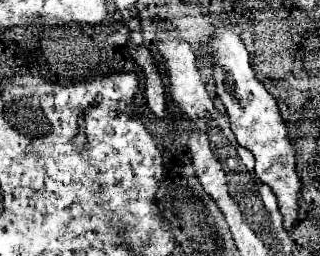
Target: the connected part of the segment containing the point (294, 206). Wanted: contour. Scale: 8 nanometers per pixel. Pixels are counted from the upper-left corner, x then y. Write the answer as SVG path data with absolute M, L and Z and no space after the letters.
M231 25L215 27L215 41L211 41L213 47L213 77L217 85L217 95L223 101L231 131L237 137L237 143L245 149L249 149L255 157L255 175L261 183L267 183L279 203L279 211L283 215L283 227L285 231L293 231L299 217L299 189L301 181L295 171L295 149L289 141L289 131L285 121L281 119L277 101L273 95L267 93L263 83L257 81L251 65L249 65L249 53L239 39L239 35L233 33Z

